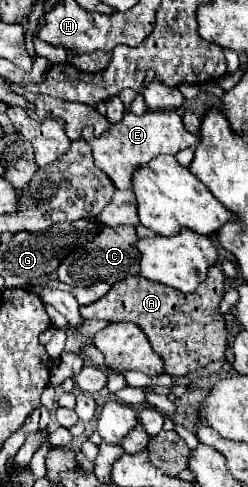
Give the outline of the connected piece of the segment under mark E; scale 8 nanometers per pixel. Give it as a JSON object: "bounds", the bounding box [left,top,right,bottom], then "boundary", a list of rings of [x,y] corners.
{"bounds":[81,111,197,189],"boundary":[[[125,111],[123,119],[119,123],[111,123],[111,127],[103,135],[97,137],[91,133],[91,129],[85,129],[81,137],[91,145],[95,165],[99,165],[99,169],[103,169],[103,173],[111,177],[115,189],[129,189],[133,169],[151,161],[151,157],[159,153],[175,155],[181,149],[197,145],[197,137],[185,129],[181,117],[175,111],[159,111],[159,113],[149,111],[145,115]]]}

